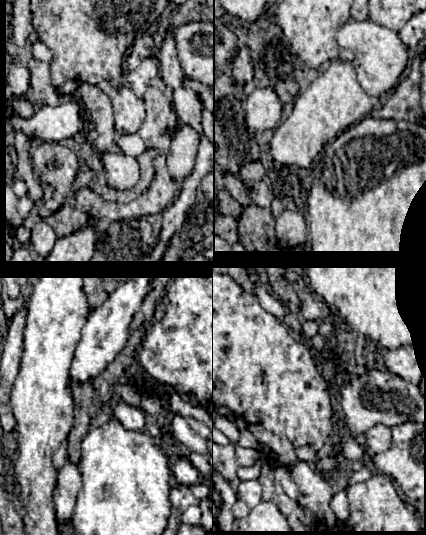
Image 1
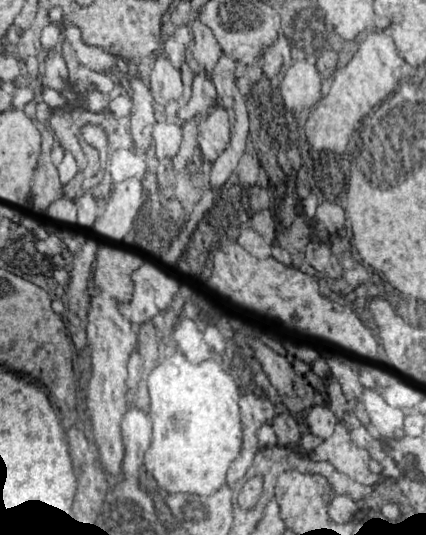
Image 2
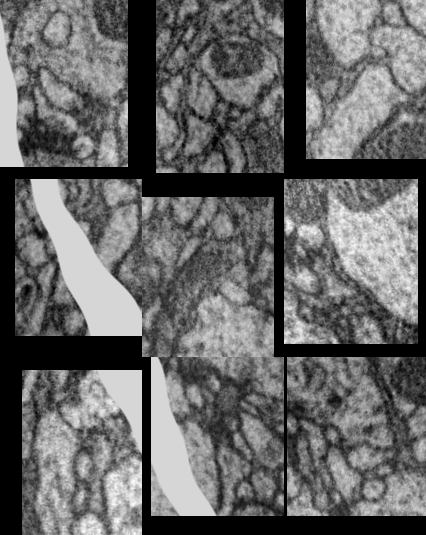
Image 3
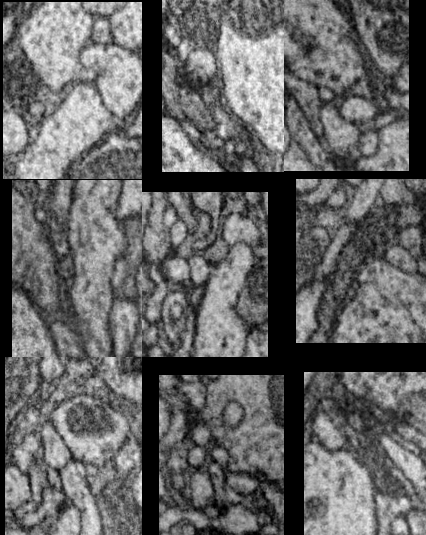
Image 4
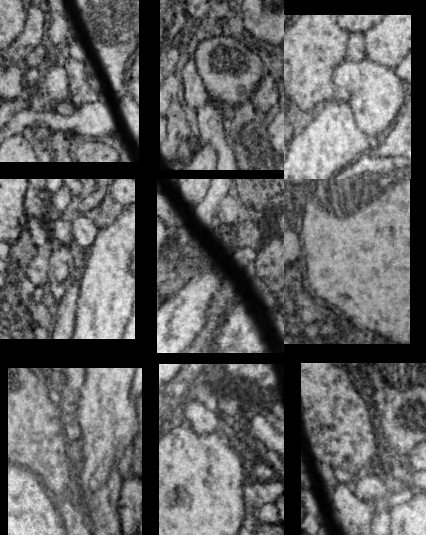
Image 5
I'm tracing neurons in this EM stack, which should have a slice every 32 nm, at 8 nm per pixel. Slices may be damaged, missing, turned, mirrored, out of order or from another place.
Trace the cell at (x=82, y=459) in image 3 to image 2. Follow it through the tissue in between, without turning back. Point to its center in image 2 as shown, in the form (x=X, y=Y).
(x=134, y=367)

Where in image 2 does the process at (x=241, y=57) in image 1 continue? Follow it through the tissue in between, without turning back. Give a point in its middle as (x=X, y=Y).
(x=280, y=52)

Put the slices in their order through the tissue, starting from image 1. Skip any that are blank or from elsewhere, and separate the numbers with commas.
1, 5, 4, 2, 3

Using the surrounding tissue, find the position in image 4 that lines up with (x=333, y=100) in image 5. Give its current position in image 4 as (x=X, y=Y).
(x=80, y=81)

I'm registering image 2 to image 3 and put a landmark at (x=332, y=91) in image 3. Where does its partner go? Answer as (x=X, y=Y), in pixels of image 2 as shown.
(x=330, y=64)

